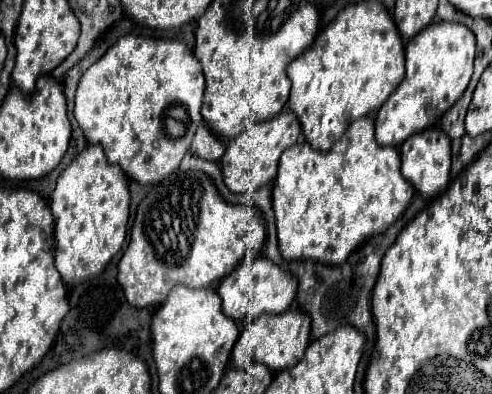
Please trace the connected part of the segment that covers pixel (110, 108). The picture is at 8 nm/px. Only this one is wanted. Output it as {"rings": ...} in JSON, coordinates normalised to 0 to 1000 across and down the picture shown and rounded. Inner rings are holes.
{"rings":[[[256,89],[240,99],[240,109],[228,114],[215,140],[207,140],[167,190],[154,226],[150,297],[179,363],[207,368],[215,404],[240,414],[256,449],[289,470],[321,464],[362,429],[370,398],[386,378],[390,348],[411,312],[407,272],[415,251],[415,221],[419,206],[411,165],[370,104]]]}

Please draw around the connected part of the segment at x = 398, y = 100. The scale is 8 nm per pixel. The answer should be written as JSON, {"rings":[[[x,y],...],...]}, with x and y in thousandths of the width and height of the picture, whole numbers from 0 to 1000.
{"rings":[[[882,53],[858,84],[837,94],[825,114],[825,195],[809,226],[789,246],[764,292],[764,358],[772,368],[809,373],[825,348],[882,322],[898,287],[939,246],[963,170],[967,94],[931,58]]]}

